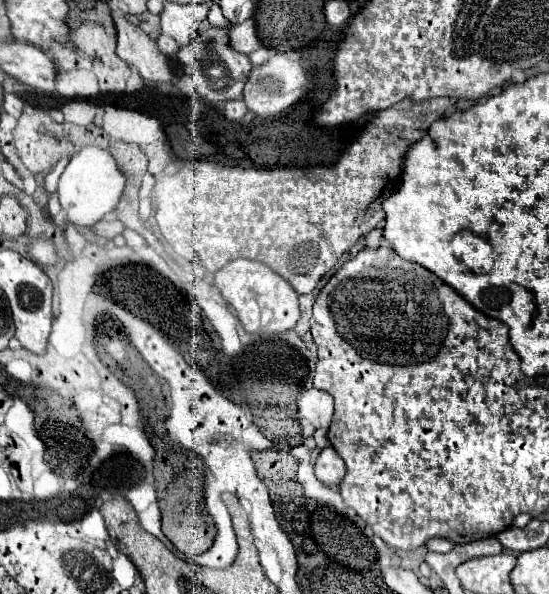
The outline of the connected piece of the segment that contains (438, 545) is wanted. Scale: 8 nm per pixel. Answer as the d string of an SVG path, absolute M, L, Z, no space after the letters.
M434 538L426 544L426 550L430 552L438 552L438 554L444 554L444 552L450 552L454 548L454 544L450 540L442 540L442 538Z

